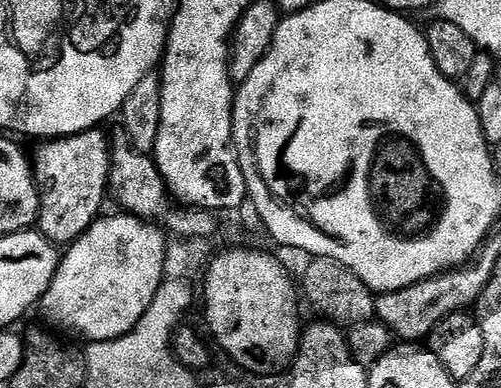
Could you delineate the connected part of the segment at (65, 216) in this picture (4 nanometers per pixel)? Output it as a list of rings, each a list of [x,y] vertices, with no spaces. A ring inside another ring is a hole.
[[[94,127],[72,137],[49,139],[37,157],[35,153],[35,176],[41,195],[39,229],[58,246],[68,246],[82,237],[102,212],[101,204],[110,188],[111,141],[101,131]]]

